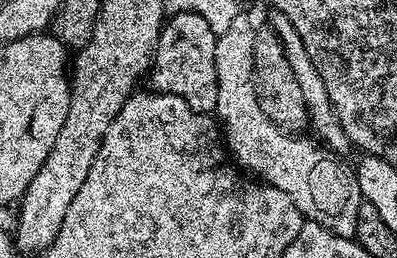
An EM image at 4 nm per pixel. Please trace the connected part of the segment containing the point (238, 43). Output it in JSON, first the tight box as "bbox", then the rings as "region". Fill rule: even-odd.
{"bbox":[214,17,364,238],"region":[[[235,17],[225,28],[225,32],[215,39],[215,75],[219,87],[214,113],[221,123],[221,134],[230,157],[248,175],[273,188],[281,188],[281,192],[285,192],[285,196],[289,196],[289,200],[293,200],[293,204],[302,212],[304,219],[321,224],[326,230],[342,238],[354,238],[357,228],[357,208],[361,208],[364,202],[354,169],[350,165],[346,166],[343,163],[346,161],[340,160],[331,150],[320,145],[314,137],[308,136],[307,139],[303,139],[303,136],[292,136],[280,130],[269,120],[269,116],[265,116],[265,112],[261,112],[255,95],[253,29],[251,30],[250,20],[243,17]]]}

